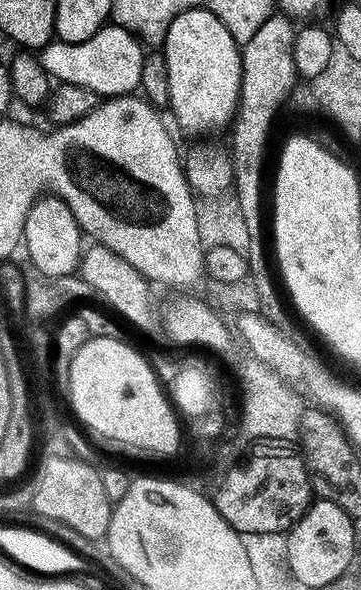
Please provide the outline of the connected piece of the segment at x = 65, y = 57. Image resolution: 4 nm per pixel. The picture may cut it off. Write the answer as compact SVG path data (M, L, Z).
M114 23L99 29L89 39L81 43L52 40L41 51L44 71L56 82L75 84L94 91L100 97L126 96L141 84L143 58L140 40L127 29Z

